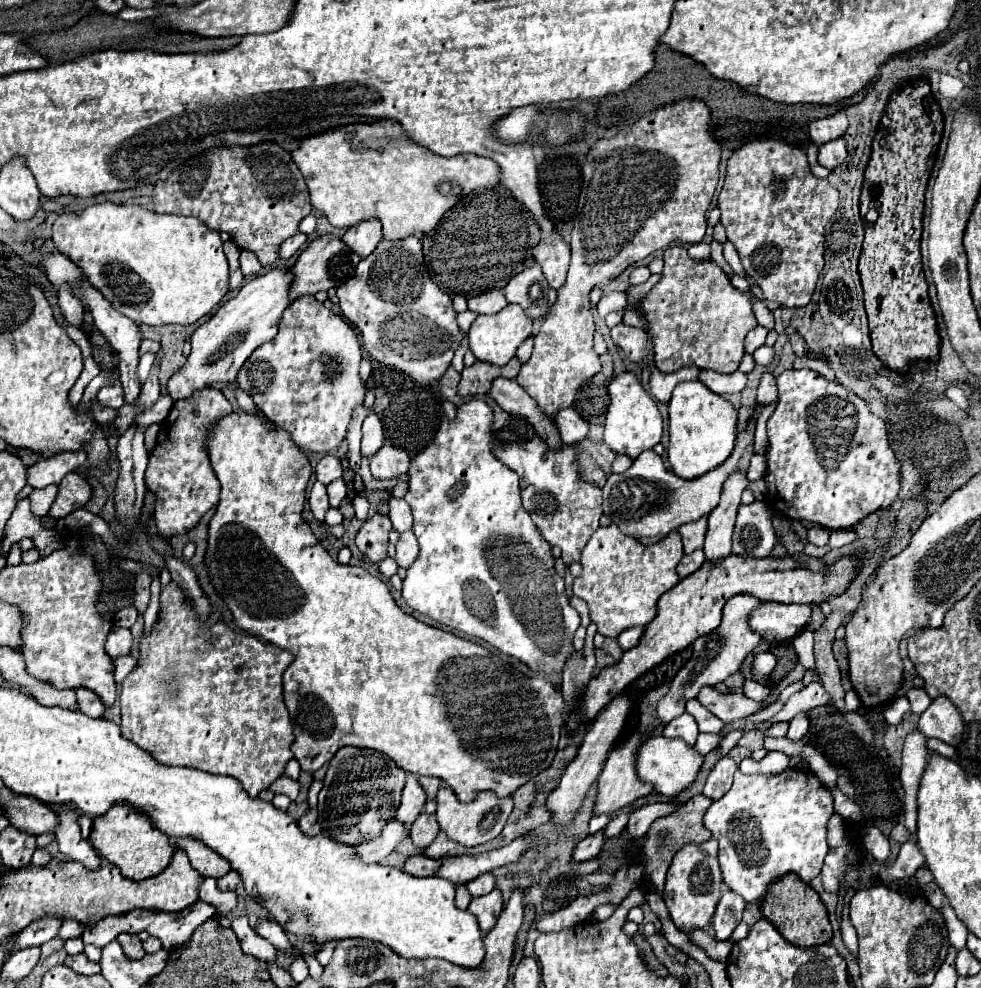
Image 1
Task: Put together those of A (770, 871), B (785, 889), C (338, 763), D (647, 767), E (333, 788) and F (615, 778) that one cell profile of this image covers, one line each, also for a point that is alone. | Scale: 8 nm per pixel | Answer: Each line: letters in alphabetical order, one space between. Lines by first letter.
A
B
C E
D
F

